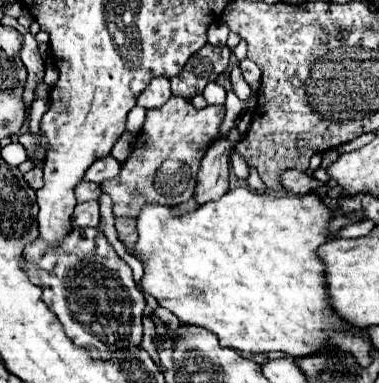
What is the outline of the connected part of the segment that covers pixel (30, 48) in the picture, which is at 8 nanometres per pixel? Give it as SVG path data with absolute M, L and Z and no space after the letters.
M31 33L23 35L23 45L21 45L21 61L25 63L29 77L27 77L27 85L25 85L25 93L23 93L23 101L31 103L35 99L35 83L43 79L43 69L45 63L39 55L39 47L37 41Z

